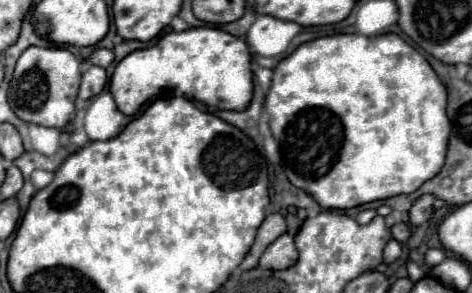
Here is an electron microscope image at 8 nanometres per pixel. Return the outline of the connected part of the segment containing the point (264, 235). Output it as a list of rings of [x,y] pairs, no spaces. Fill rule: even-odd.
[[[268,214],[266,220],[262,222],[260,230],[258,230],[258,236],[256,236],[256,242],[252,244],[250,252],[246,254],[244,262],[240,264],[242,270],[252,270],[258,266],[258,260],[262,256],[262,252],[266,250],[268,244],[272,244],[280,234],[286,232],[286,220],[282,214]]]

